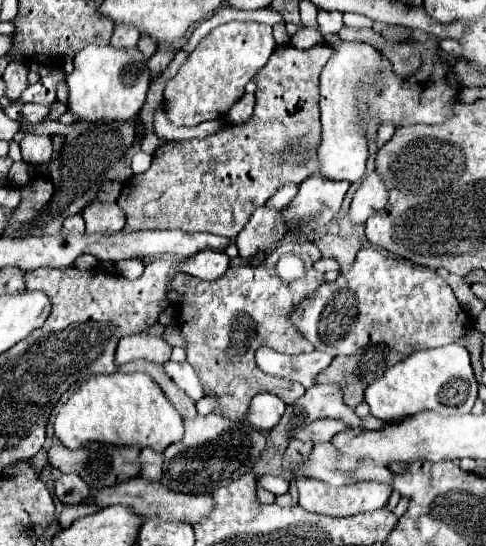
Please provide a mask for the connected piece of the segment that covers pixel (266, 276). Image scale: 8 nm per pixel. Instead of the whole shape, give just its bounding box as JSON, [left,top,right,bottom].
[170,242,324,420]

